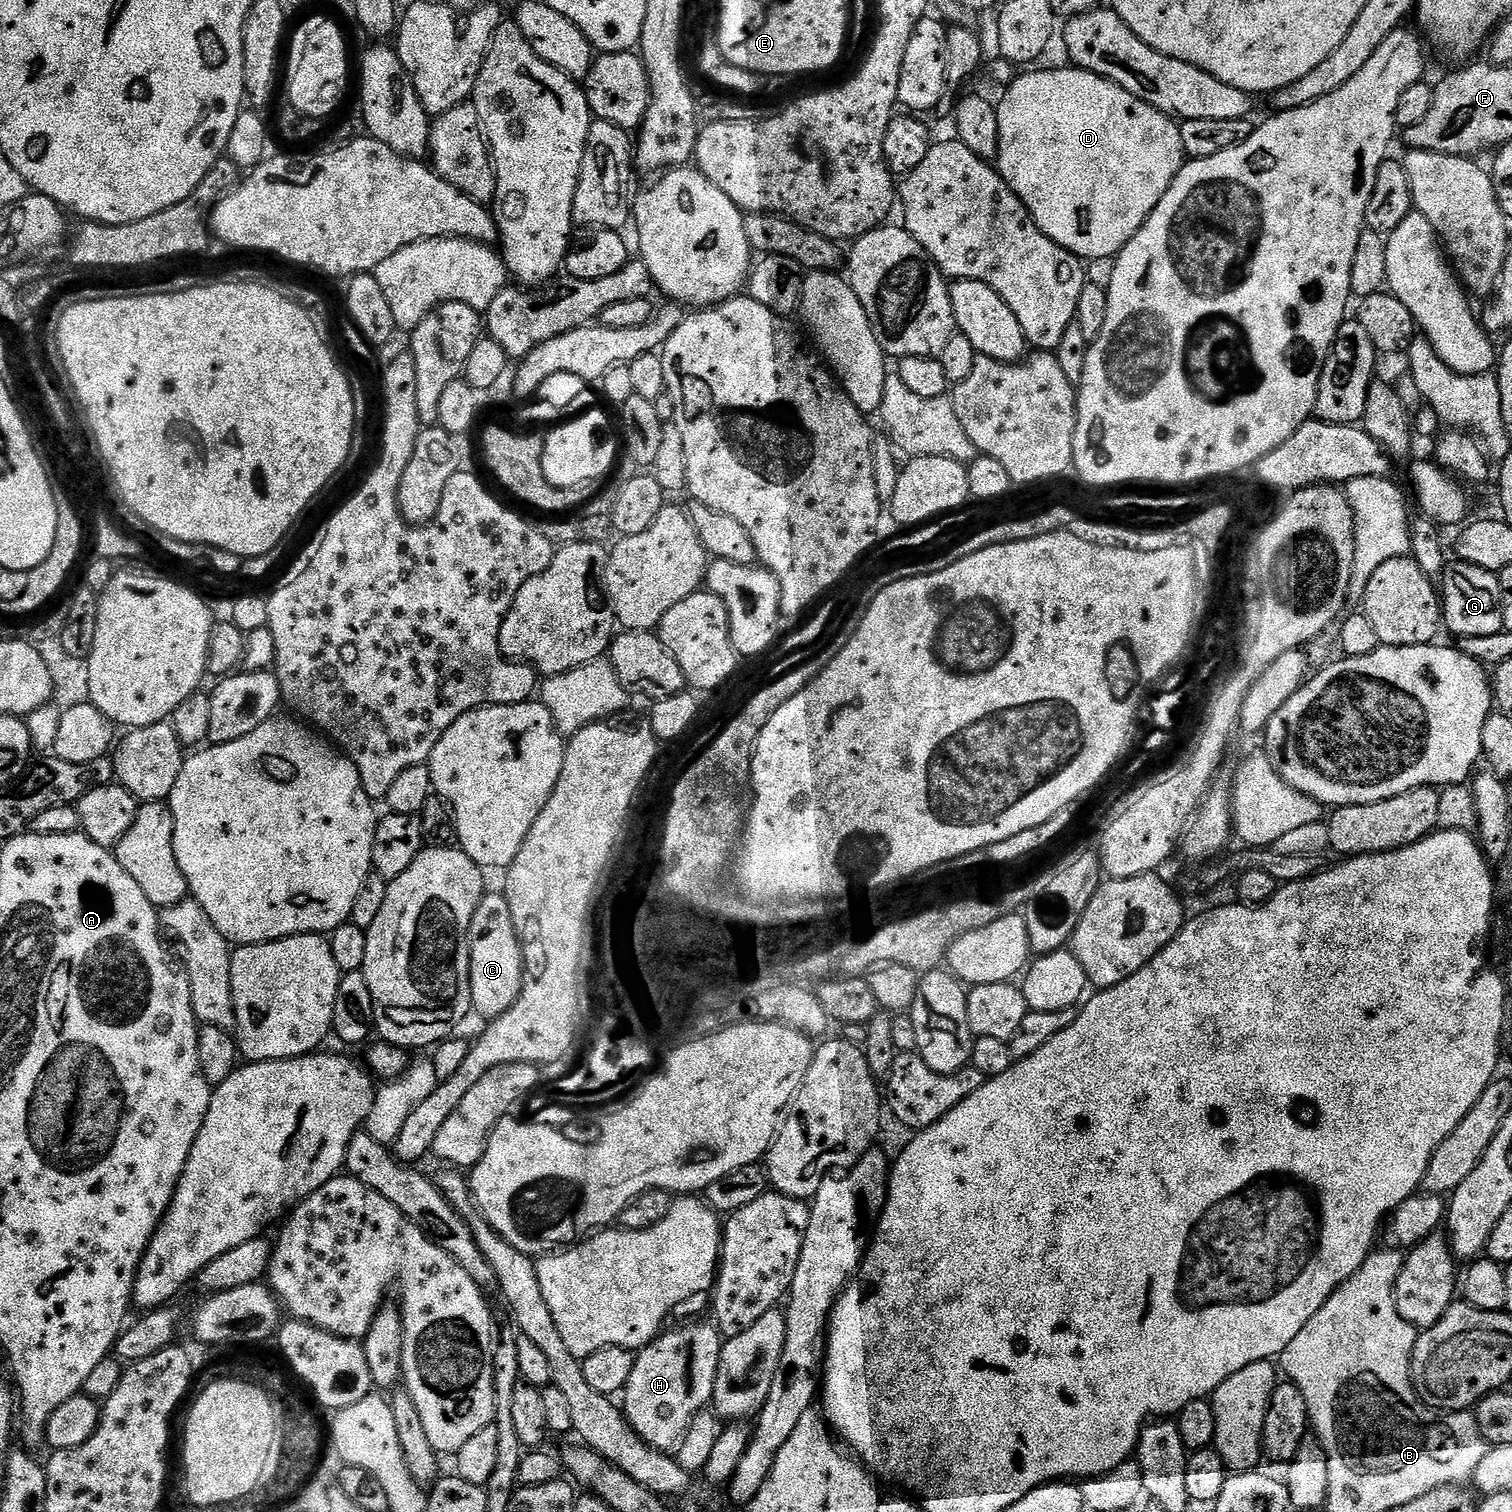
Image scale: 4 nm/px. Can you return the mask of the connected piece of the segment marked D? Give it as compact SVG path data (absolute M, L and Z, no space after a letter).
M1067 66L1068 68L1052 68L1049 72L1032 72L1036 70L1028 70L1025 76L1017 75L1012 83L1003 89L1004 97L998 100L996 104L996 113L998 114L998 154L994 161L994 167L1000 173L1000 177L1010 186L1010 190L1014 190L1014 194L1026 206L1026 210L1034 218L1034 222L1042 230L1042 234L1046 234L1055 244L1062 246L1067 252L1073 252L1080 257L1081 261L1087 262L1094 258L1106 258L1107 256L1119 256L1120 251L1124 249L1130 242L1130 238L1134 238L1134 234L1142 225L1144 225L1149 214L1154 210L1154 206L1158 206L1158 202L1162 202L1162 194L1166 194L1166 190L1170 186L1170 182L1174 182L1174 178L1178 174L1178 170L1186 163L1184 147L1182 146L1182 134L1180 133L1180 124L1171 116L1167 116L1165 112L1160 112L1154 106L1150 106L1146 102L1142 102L1138 98L1134 98L1134 94L1130 94L1126 90L1122 90L1122 86L1118 86L1114 82L1110 82L1106 78L1102 78L1093 72L1087 72L1085 68L1075 66Z

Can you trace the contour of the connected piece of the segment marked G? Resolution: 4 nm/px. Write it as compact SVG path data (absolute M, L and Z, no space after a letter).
M1453 559L1445 563L1442 583L1442 624L1456 638L1489 636L1504 631L1500 577L1497 573L1482 570L1482 566L1474 566L1465 560Z

